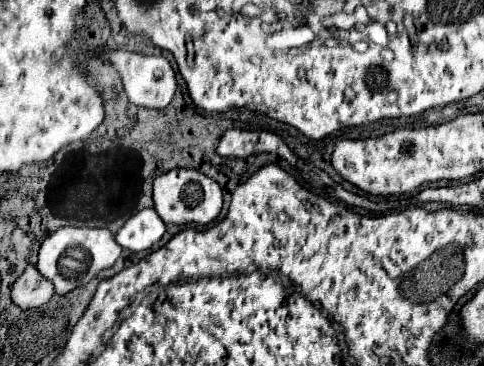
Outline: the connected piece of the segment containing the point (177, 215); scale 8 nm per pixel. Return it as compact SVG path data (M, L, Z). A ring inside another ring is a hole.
M175 168L171 172L165 172L155 178L153 182L153 202L155 210L161 216L165 224L195 224L195 226L207 226L219 216L219 210L223 206L223 192L217 186L215 180L203 176L197 170L187 168Z

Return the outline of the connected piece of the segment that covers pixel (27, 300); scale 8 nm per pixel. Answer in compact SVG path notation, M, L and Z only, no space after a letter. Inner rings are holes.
M27 266L11 290L11 300L23 312L41 310L53 296L53 284L47 282L35 266Z

